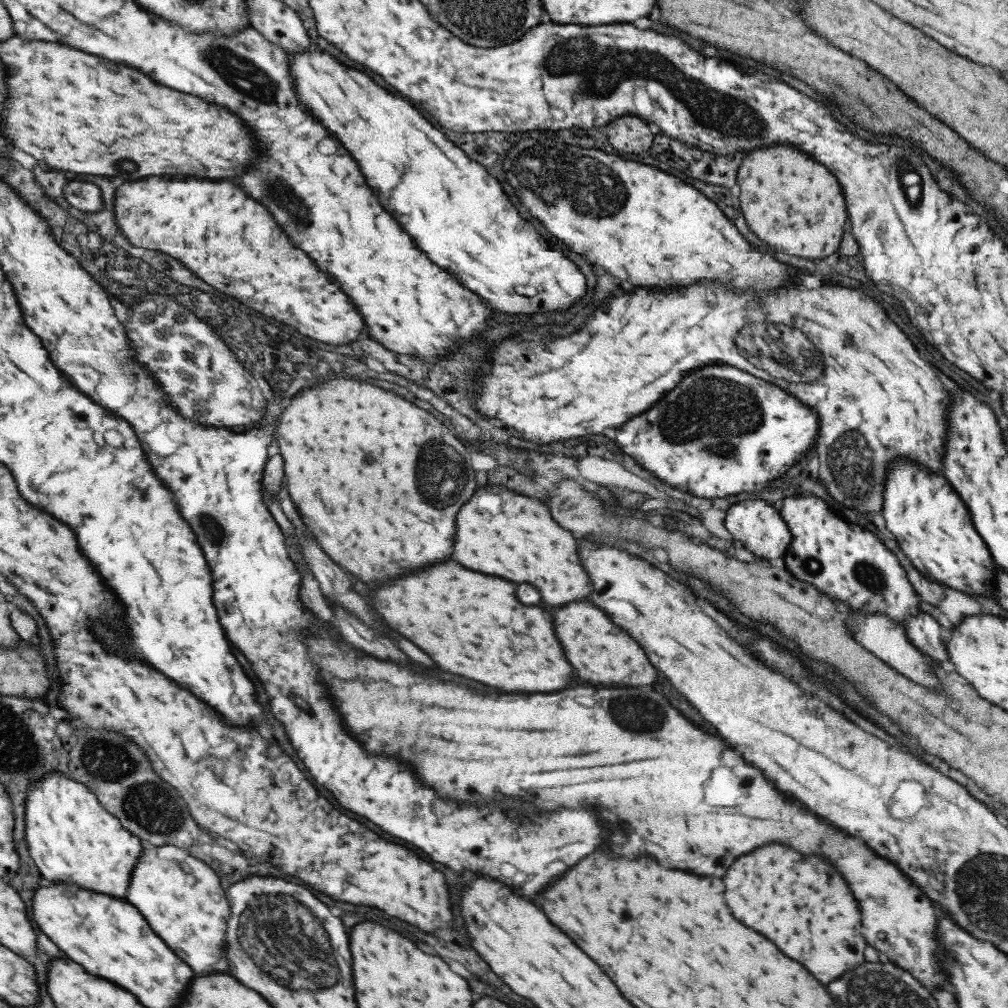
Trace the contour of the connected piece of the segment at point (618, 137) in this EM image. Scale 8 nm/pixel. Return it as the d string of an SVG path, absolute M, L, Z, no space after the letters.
M621 116L611 120L611 124L605 128L607 140L613 148L629 154L639 154L648 150L654 137L647 124L633 116Z

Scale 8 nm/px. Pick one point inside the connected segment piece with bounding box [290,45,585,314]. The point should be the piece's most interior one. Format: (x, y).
(458, 214)

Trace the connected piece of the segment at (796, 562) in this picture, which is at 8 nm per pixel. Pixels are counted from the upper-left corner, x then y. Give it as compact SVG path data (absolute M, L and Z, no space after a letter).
M793 496L793 498L785 498L782 503L778 513L781 514L792 538L784 553L784 568L797 580L812 584L831 600L842 602L845 607L863 613L882 613L891 622L905 628L904 624L920 611L918 609L919 598L909 584L905 571L901 568L896 556L883 546L880 538L856 524L851 525L847 520L841 520L839 514L827 510L825 502L819 498Z

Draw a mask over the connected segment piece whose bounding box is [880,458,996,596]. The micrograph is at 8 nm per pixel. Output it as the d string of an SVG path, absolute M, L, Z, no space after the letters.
M898 458L886 472L882 506L885 528L893 534L911 566L927 580L970 596L991 594L996 566L971 524L965 503L945 477L919 466L914 460Z

